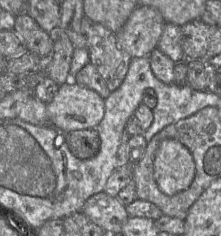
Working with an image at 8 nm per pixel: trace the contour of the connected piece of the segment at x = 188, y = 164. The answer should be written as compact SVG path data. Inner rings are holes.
M175 139L159 145L154 160L154 178L159 189L172 196L186 190L195 177L195 162L189 149Z

